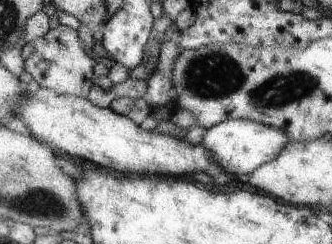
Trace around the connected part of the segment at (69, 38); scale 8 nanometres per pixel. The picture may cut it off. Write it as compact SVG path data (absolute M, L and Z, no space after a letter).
M58 24L46 35L30 41L22 50L22 58L25 70L32 76L35 85L46 87L61 95L76 95L85 99L93 87L92 67L96 62L80 47L77 30L66 25Z

